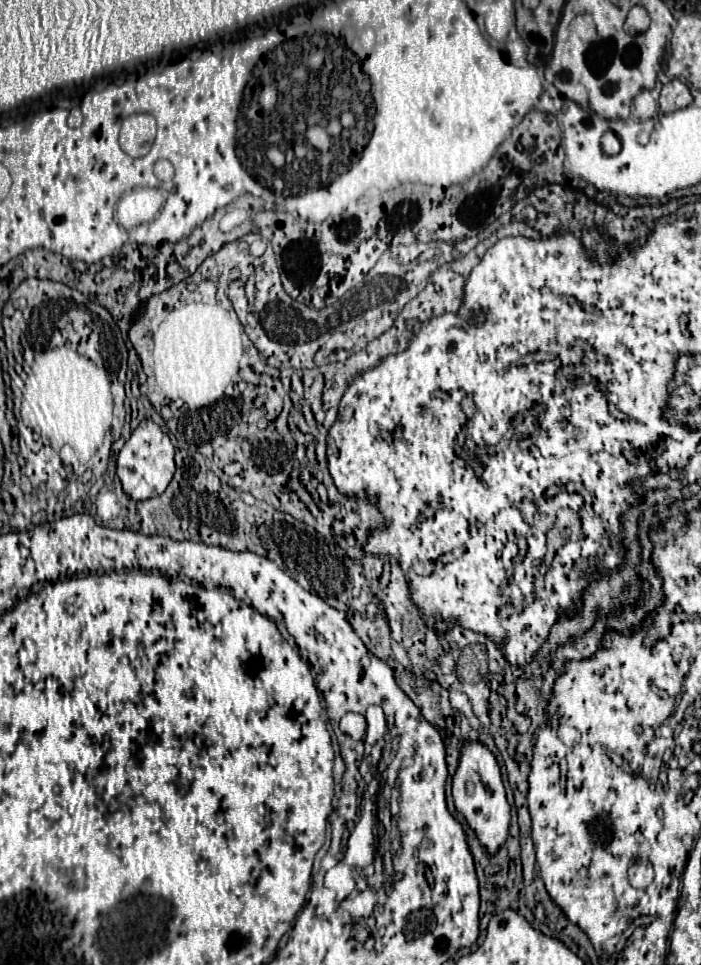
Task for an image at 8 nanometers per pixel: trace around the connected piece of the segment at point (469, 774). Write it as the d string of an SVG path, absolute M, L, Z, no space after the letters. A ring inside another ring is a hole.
M466 743L460 755L458 771L452 783L452 795L456 803L456 811L466 819L466 823L474 829L482 849L488 855L498 853L498 849L508 839L510 827L510 805L506 801L506 791L500 777L500 767L494 755L482 743Z

